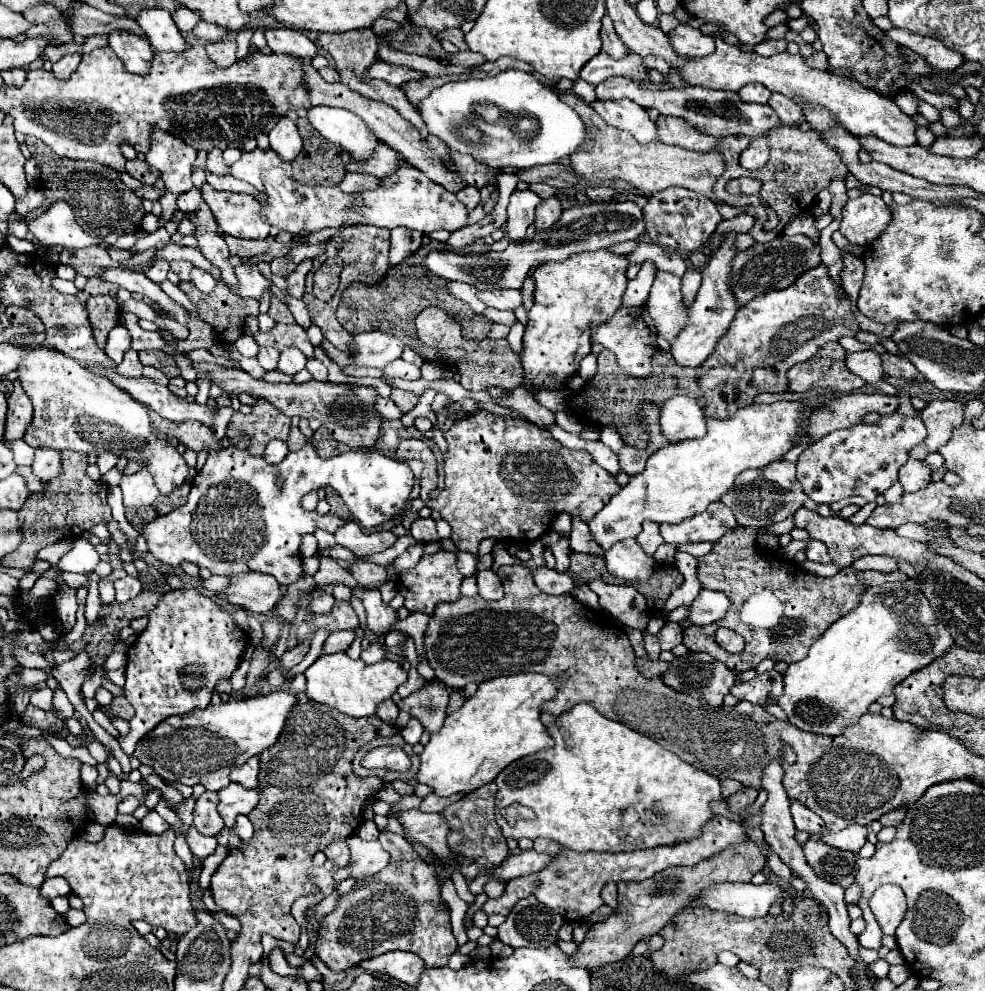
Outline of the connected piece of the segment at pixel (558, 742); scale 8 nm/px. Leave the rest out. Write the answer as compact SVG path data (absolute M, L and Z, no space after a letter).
M579 703L575 705L571 711L563 713L561 717L557 717L555 725L549 725L547 731L553 735L555 745L537 753L531 753L523 759L513 761L511 765L507 765L495 779L499 791L497 791L497 807L507 807L511 803L519 803L519 805L527 805L535 811L535 819L519 819L513 827L505 821L499 819L499 827L503 831L505 837L513 837L513 839L521 839L521 837L529 837L529 839L537 839L537 837L547 837L553 839L573 851L609 851L609 853L619 853L619 851L635 851L635 849L653 849L659 845L675 845L675 843L685 843L691 839L697 839L705 827L705 823L711 821L713 817L713 809L711 803L713 801L725 801L723 793L721 793L721 781L701 769L691 767L689 763L685 763L683 759L679 759L675 753L663 749L659 743L651 741L649 737L635 733L633 729L627 729L623 723L605 719L599 711L595 711L595 707L591 707L589 703Z

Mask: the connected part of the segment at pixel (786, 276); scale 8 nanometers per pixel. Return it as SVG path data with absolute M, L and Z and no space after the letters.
M779 235L777 239L769 241L769 243L757 243L747 251L741 251L735 259L733 259L733 269L731 269L731 287L735 297L739 299L739 303L749 303L753 297L767 293L771 289L785 289L791 283L795 283L795 279L821 265L821 247L819 243L815 243L811 237L807 235L795 235L795 237L787 237L787 235Z

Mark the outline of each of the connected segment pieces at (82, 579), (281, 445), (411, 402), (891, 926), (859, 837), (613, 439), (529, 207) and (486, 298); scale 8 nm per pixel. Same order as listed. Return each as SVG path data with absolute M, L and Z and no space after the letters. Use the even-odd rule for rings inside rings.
M61 573L61 577L65 579L65 585L69 585L73 589L89 587L89 579L85 575L79 575L79 573Z
M271 441L271 443L267 445L265 453L263 453L263 459L265 459L267 463L275 465L275 463L281 463L287 453L289 453L289 449L287 449L287 443L285 443L285 441Z
M393 389L391 393L391 401L403 411L403 413L409 413L417 401L419 401L419 395L417 393L411 393L411 391L401 391L401 389Z
M895 885L879 887L869 899L869 907L871 907L875 919L879 921L883 934L894 936L907 911L903 889L895 887Z
M851 825L851 827L845 827L843 831L829 831L825 835L819 837L819 841L831 845L831 847L837 847L837 849L843 849L843 851L851 851L851 853L859 853L859 849L865 845L867 841L867 827L861 827L861 825Z
M603 427L603 431L601 431L601 441L603 441L613 453L619 453L619 449L623 447L623 441L621 441L619 433L617 433L613 427Z
M513 191L507 207L507 237L511 241L525 239L525 229L533 223L535 207L541 199L533 191Z
M499 289L499 291L481 291L479 299L487 305L487 307L495 307L495 309L517 309L523 303L521 291L513 291L513 289Z

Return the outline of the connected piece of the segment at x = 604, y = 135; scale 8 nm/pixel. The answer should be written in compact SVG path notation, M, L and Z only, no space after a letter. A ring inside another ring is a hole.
M571 91L559 93L559 97L563 99L563 103L573 107L581 115L581 119L585 121L589 129L589 141L571 155L571 167L575 173L589 179L601 179L601 181L615 179L615 177L625 179L627 183L631 183L643 193L659 193L659 191L665 191L667 187L677 185L677 187L685 187L695 193L701 193L717 205L723 205L723 201L717 199L713 191L713 185L717 183L719 175L723 175L723 169L725 169L721 153L695 153L695 151L673 147L673 145L663 145L663 143L641 145L635 141L633 135L621 129L615 131L609 125L601 125L601 129L597 129L597 125L593 125L593 115L595 115L593 107L585 103L581 97L577 97L575 93Z

